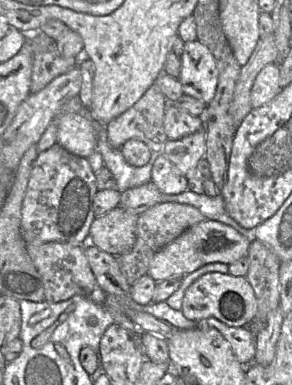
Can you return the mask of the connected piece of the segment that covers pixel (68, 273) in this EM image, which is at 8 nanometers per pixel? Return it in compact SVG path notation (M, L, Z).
M46 242L40 245L26 244L26 251L42 278L45 301L57 303L80 295L96 304L105 304L107 293L96 281L84 252L84 246Z

